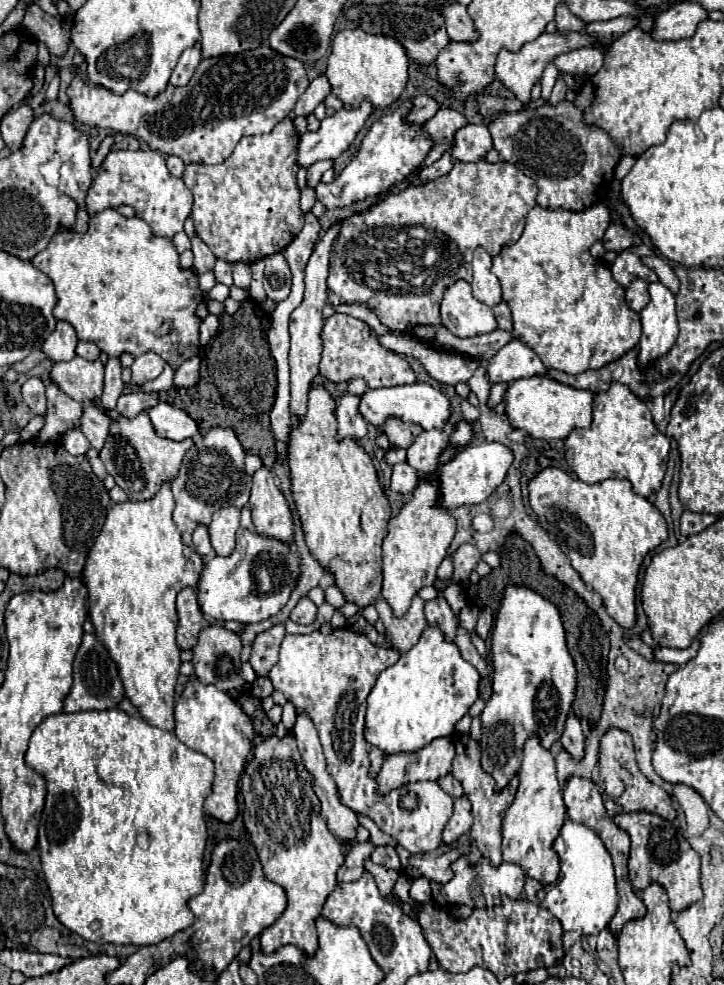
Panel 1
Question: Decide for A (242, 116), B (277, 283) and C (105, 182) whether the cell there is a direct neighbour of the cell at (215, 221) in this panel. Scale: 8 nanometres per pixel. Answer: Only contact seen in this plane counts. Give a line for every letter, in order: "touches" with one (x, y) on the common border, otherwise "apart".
A: touches (236, 144)
B: touches (272, 254)
C: touches (192, 195)

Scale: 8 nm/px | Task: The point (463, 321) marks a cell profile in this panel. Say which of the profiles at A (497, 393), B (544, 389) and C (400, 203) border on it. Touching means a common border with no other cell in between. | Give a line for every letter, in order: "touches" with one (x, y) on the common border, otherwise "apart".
A: apart
B: apart
C: touches (442, 296)

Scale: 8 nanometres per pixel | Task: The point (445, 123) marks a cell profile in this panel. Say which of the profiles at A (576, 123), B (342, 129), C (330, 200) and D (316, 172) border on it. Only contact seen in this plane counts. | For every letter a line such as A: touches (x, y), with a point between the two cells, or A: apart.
A: apart
B: apart
C: touches (431, 140)
D: apart

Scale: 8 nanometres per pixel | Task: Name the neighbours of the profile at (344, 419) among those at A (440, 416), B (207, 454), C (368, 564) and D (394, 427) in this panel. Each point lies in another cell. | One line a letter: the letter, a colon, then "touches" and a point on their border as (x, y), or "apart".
A: touches (360, 412)
B: apart
C: touches (336, 428)
D: apart

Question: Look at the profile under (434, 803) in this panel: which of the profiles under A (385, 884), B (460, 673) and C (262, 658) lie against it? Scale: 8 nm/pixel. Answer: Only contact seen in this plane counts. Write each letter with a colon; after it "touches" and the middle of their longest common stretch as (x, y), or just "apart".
A: apart
B: touches (368, 696)
C: touches (278, 655)

